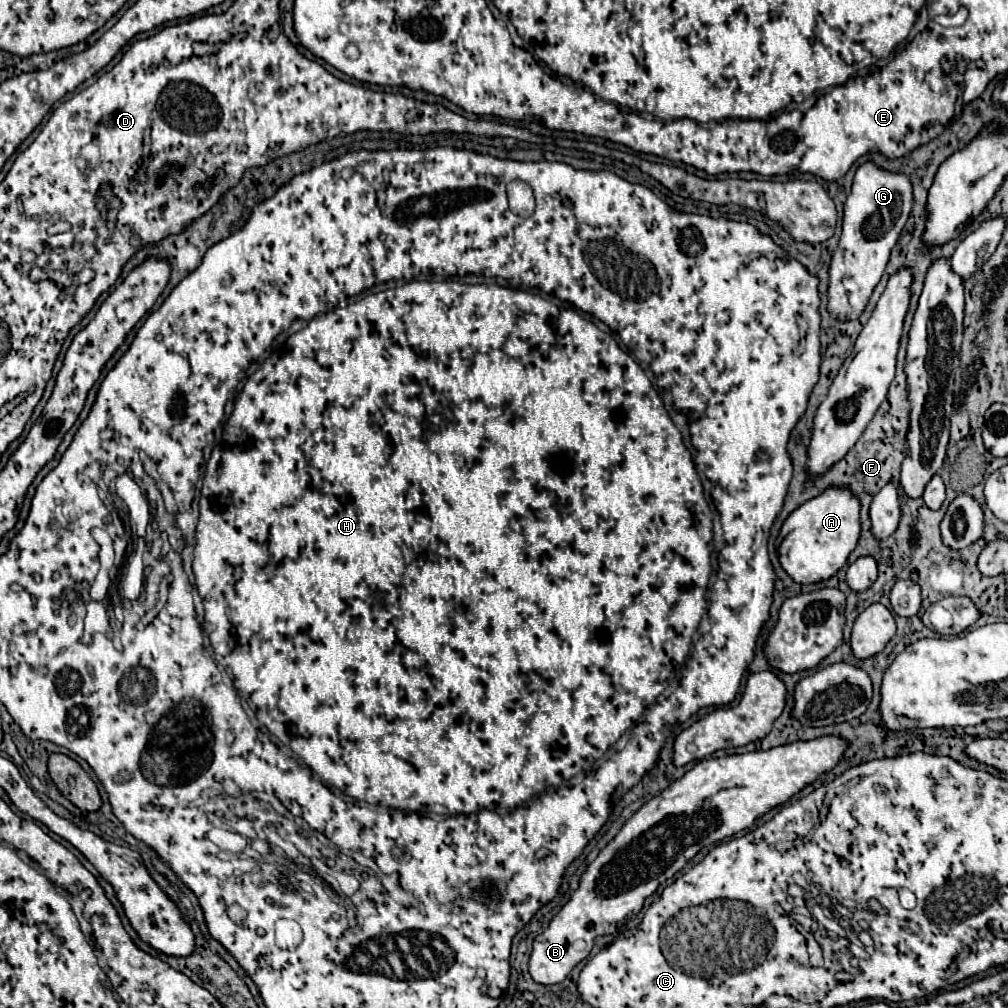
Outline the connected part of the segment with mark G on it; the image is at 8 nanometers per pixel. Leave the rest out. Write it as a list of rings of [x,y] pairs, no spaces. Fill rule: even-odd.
[[[866,161],[856,169],[852,193],[844,203],[842,237],[830,263],[828,309],[838,319],[856,319],[866,309],[866,303],[884,273],[890,251],[906,225],[912,201],[912,183],[904,173],[880,169],[872,161]]]

